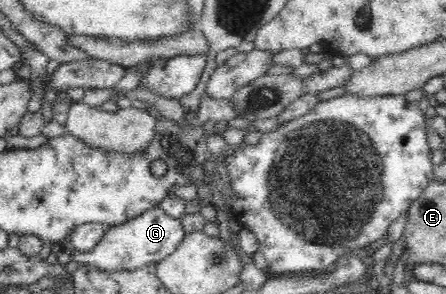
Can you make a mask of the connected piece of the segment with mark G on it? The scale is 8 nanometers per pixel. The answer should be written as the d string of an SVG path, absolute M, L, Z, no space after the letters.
M158 206L120 226L112 226L91 251L78 252L73 249L70 252L70 259L79 264L93 265L105 272L134 272L152 264L157 266L158 262L172 256L176 248L184 242L186 234L182 220L168 216Z

